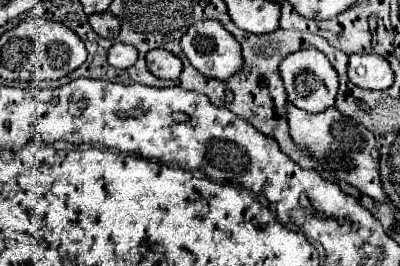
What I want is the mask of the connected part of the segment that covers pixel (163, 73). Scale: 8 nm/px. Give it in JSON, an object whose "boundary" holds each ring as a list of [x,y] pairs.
{"boundary":[[[166,49],[148,51],[146,63],[148,63],[150,73],[160,79],[176,79],[182,73],[182,61]]]}

